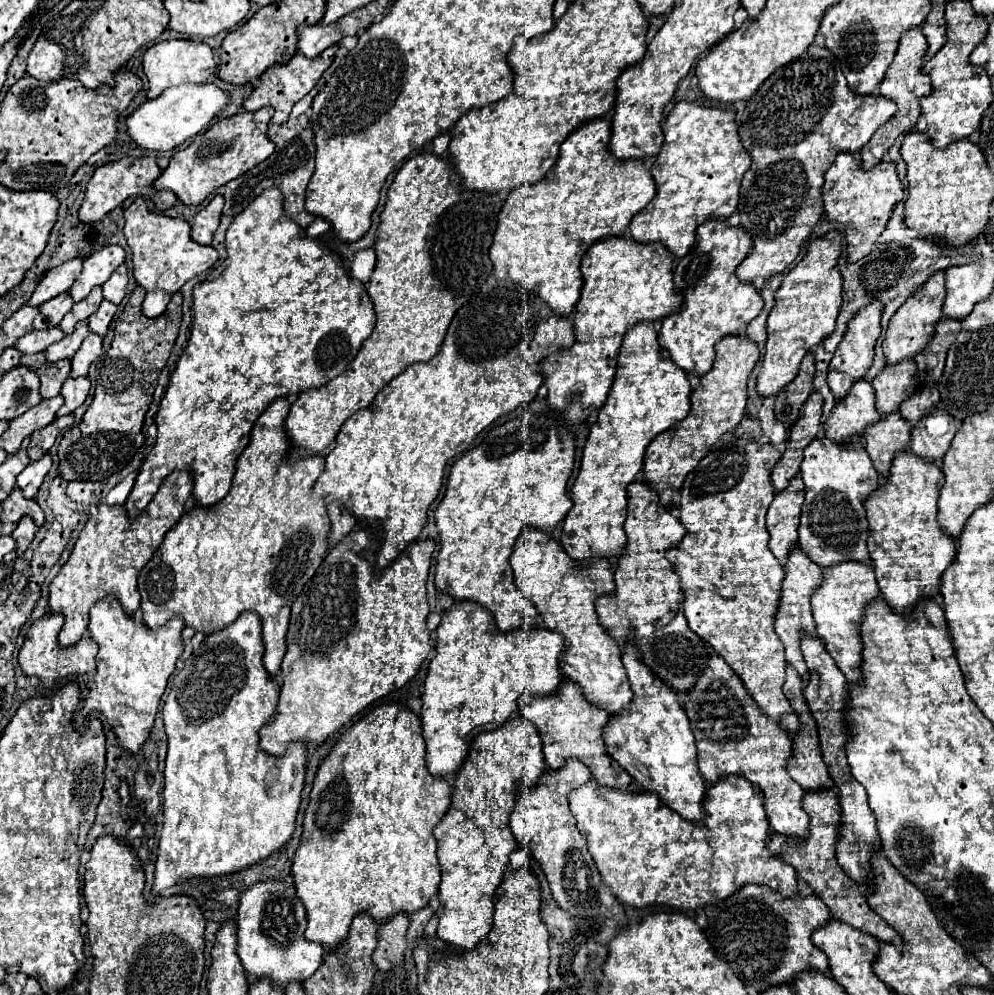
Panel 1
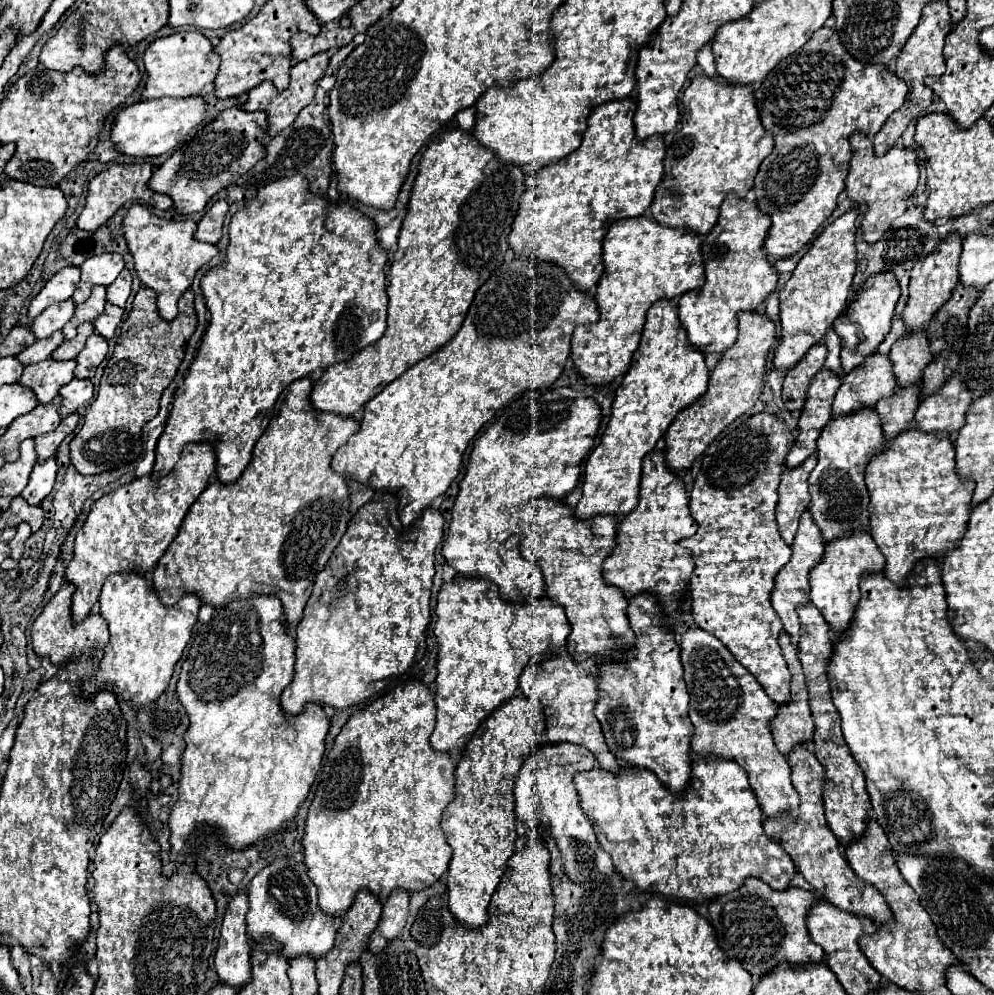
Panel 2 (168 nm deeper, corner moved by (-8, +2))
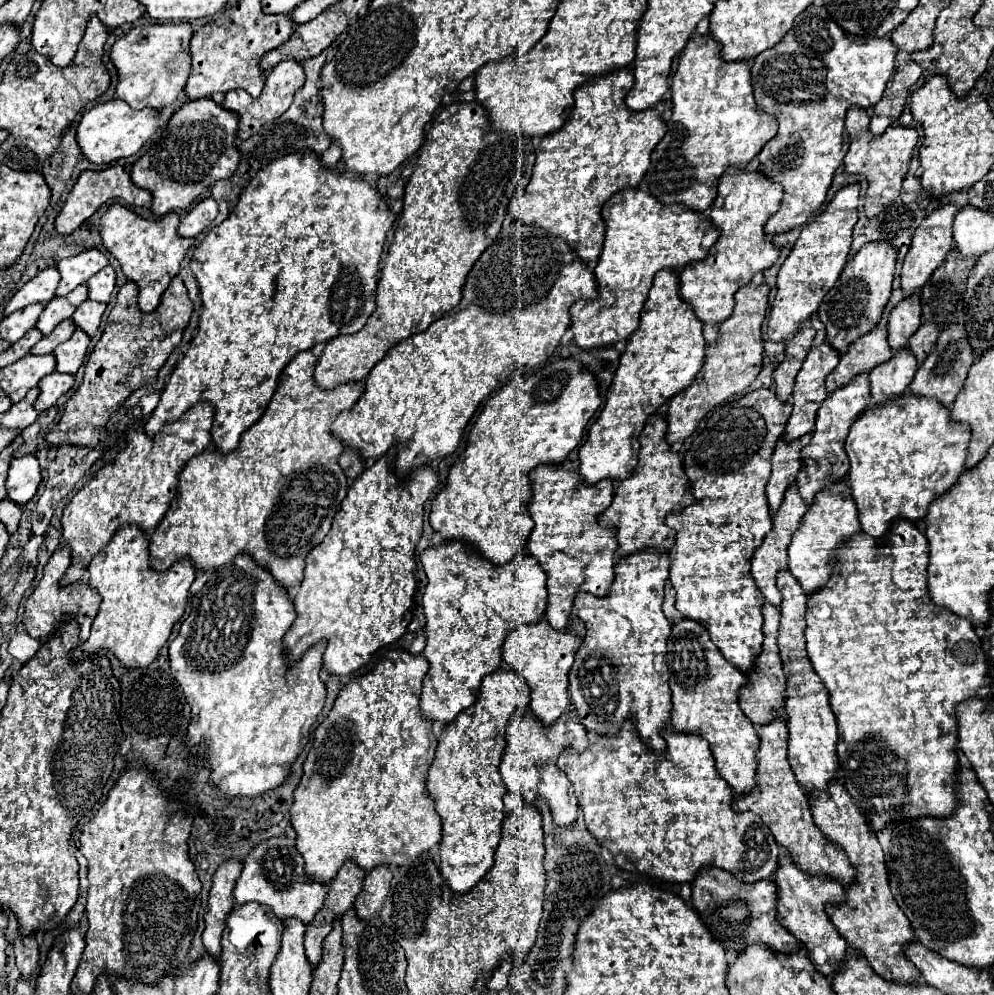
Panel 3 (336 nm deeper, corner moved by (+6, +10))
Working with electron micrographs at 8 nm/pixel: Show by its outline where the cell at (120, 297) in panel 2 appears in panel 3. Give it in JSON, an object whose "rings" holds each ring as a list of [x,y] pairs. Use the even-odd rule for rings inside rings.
{"rings":[[[106,265],[102,271],[98,271],[94,277],[90,277],[90,281],[86,281],[88,297],[94,301],[100,301],[100,303],[108,303],[112,291],[114,291],[114,283],[116,283],[116,273],[114,273],[112,265]]]}

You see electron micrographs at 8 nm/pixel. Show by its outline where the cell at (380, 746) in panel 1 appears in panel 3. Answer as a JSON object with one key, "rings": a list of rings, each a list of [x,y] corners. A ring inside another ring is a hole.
{"rings":[[[392,649],[374,671],[340,689],[332,711],[318,725],[304,761],[304,775],[294,791],[290,815],[296,831],[294,843],[306,863],[304,869],[320,885],[328,885],[344,861],[354,861],[366,873],[376,865],[404,867],[440,843],[442,821],[426,791],[426,775],[434,761],[438,739],[432,733],[432,723],[420,717],[418,707],[426,673],[428,661],[424,657]]]}

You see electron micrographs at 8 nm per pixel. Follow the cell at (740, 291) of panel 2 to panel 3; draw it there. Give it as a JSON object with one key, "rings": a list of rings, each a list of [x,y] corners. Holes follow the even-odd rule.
{"rings":[[[728,169],[718,183],[718,197],[710,207],[710,223],[720,231],[718,241],[710,247],[704,261],[688,265],[680,271],[680,299],[690,303],[694,315],[702,323],[720,325],[734,309],[734,293],[748,285],[756,273],[770,269],[780,251],[766,241],[764,225],[778,211],[782,201],[782,185],[762,177],[758,171]]]}

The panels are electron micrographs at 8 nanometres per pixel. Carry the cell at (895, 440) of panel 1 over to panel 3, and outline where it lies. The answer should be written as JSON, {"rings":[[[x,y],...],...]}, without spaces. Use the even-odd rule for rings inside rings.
{"rings":[[[908,349],[894,353],[890,361],[870,371],[870,395],[874,405],[884,405],[908,391],[908,385],[918,369],[916,357]]]}

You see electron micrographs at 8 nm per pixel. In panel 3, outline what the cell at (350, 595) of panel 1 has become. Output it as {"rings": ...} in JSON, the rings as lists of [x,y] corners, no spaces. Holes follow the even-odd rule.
{"rings":[[[392,455],[380,457],[380,461],[358,477],[348,489],[348,495],[332,521],[330,533],[306,557],[304,581],[294,597],[296,621],[284,635],[284,655],[288,655],[288,661],[298,661],[310,647],[326,641],[322,667],[328,675],[348,677],[364,667],[378,649],[398,641],[406,633],[410,621],[404,613],[412,607],[416,591],[414,551],[422,535],[424,503],[438,485],[438,477],[430,467],[418,469],[408,481],[400,481],[392,469]]]}

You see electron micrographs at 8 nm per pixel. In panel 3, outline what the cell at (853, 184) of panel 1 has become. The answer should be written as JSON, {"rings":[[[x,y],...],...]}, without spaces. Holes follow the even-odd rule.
{"rings":[[[850,109],[846,115],[844,127],[850,137],[850,149],[844,157],[844,173],[862,175],[868,181],[864,213],[866,217],[876,217],[900,195],[902,181],[908,173],[908,165],[912,159],[912,149],[918,143],[918,133],[916,129],[894,125],[894,127],[888,127],[880,137],[872,137],[872,133],[868,133],[868,121],[870,121],[870,115],[868,111],[862,111],[862,109]]]}

